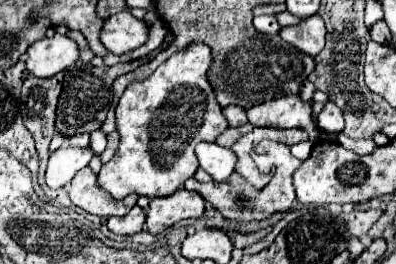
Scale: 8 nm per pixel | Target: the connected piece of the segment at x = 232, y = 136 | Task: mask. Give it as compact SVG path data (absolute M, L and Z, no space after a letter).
M250 123L242 125L242 127L236 127L236 129L226 129L226 131L216 139L216 143L218 143L218 145L224 145L224 147L232 147L242 135L246 135L246 133L252 131L252 129L254 129L254 125L250 125Z

